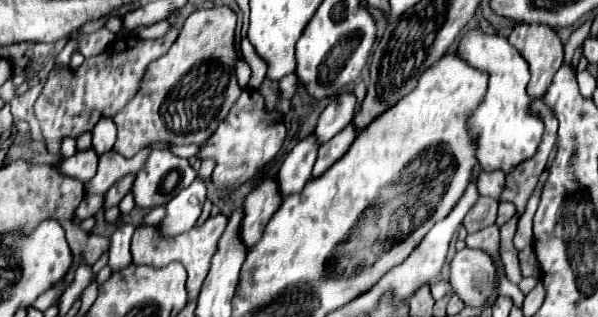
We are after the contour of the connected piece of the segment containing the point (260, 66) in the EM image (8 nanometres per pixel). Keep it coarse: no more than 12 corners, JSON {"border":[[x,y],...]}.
{"border":[[248,38],[240,52],[252,70],[248,88],[260,88],[266,78],[266,62],[254,52]]}

